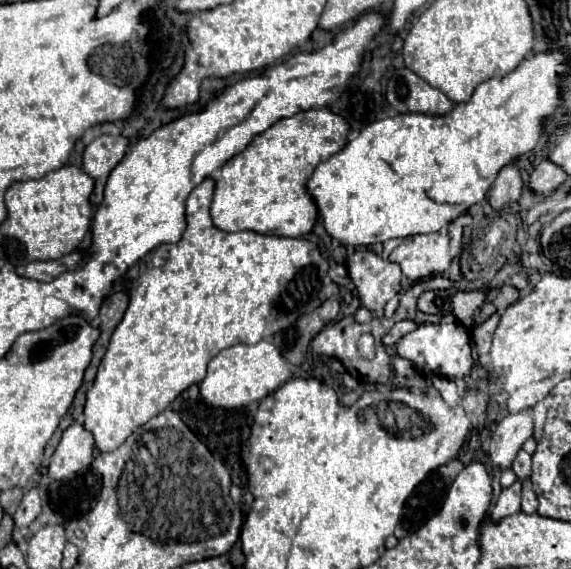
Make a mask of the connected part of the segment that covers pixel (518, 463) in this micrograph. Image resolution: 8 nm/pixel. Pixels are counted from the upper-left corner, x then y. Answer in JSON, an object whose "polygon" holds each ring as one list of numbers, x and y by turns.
{"polygon":[[520,450,518,454,516,454,516,458,512,460,512,470,514,470,514,474,522,480,522,478,528,478,530,476,530,460,532,460,532,456,528,454,528,452,524,452,524,450]]}

